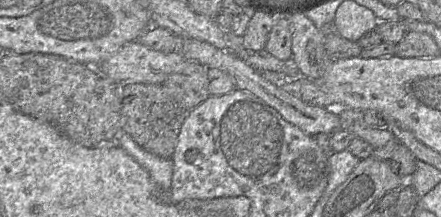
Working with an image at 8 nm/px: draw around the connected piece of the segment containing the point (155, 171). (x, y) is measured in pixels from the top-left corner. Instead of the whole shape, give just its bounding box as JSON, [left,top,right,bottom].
[113,132,173,190]

